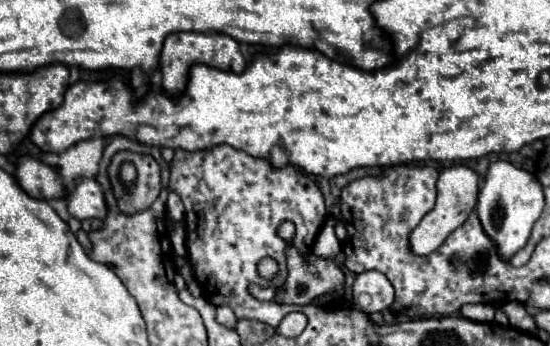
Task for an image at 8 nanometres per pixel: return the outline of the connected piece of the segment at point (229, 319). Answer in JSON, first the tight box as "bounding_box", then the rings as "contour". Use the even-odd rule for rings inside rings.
{"bounding_box":[217,305,235,327],"contour":[[[221,305],[221,307],[217,307],[217,321],[221,323],[221,325],[227,325],[227,327],[235,327],[235,313],[227,307],[227,305]]]}

